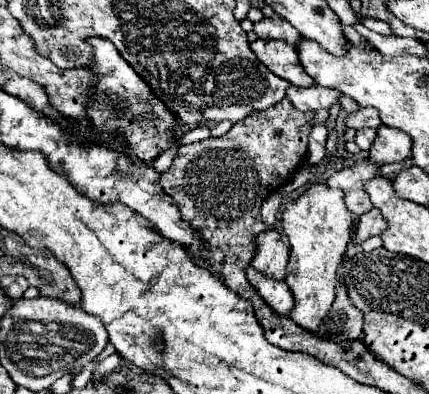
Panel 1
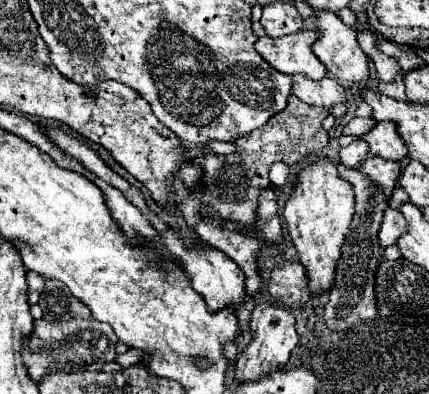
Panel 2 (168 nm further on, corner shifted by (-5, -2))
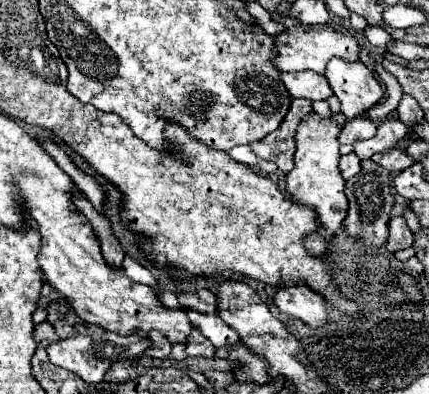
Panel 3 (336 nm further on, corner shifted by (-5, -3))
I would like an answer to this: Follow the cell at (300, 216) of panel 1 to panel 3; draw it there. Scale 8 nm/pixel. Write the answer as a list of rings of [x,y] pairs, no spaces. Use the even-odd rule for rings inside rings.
[[[311,111],[303,121],[301,127],[295,133],[295,167],[291,173],[287,173],[287,191],[289,195],[307,207],[313,207],[317,213],[317,219],[321,223],[321,235],[311,235],[305,239],[305,247],[315,253],[321,255],[323,251],[327,251],[329,239],[335,237],[335,229],[341,227],[345,215],[347,215],[347,197],[345,197],[345,181],[341,179],[339,173],[339,141],[337,135],[341,133],[341,127],[337,125],[337,121],[333,117],[319,117],[315,111]]]

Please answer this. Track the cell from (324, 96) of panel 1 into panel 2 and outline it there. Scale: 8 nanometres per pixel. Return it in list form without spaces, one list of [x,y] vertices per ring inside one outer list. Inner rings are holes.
[[[295,74],[291,92],[301,102],[311,104],[311,106],[327,106],[327,108],[331,108],[335,104],[345,104],[347,102],[345,88],[333,78],[323,78],[319,82],[313,82],[303,74]]]

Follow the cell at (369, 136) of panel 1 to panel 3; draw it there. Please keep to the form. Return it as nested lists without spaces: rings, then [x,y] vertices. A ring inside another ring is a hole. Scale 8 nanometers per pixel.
[[[349,153],[349,155],[343,155],[341,161],[339,161],[339,171],[341,171],[341,177],[347,181],[349,177],[357,175],[359,171],[359,157],[355,153]]]

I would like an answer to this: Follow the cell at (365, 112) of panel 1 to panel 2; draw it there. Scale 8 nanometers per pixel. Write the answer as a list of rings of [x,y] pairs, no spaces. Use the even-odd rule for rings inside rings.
[[[367,116],[367,118],[353,118],[349,124],[345,124],[343,134],[351,134],[351,136],[355,136],[355,138],[361,138],[361,136],[365,136],[367,132],[371,132],[375,124],[377,124],[377,122],[373,120],[373,116]]]

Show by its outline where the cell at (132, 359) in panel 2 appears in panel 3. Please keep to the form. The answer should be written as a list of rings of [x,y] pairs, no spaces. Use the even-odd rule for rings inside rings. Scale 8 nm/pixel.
[[[149,333],[149,339],[153,341],[153,349],[149,349],[149,357],[159,357],[159,359],[167,359],[169,351],[171,351],[171,341],[161,335],[161,333]]]

